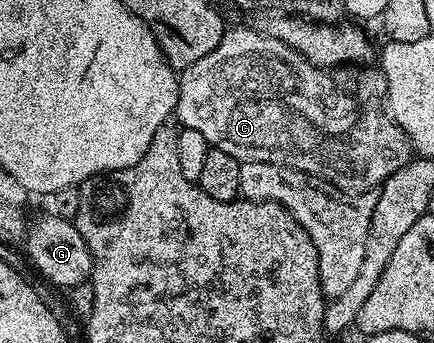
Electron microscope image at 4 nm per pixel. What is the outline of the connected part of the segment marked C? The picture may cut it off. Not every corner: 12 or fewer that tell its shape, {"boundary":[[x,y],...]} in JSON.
{"boundary":[[256,30],[179,75],[174,118],[340,194],[414,157],[373,68],[347,90]]}

